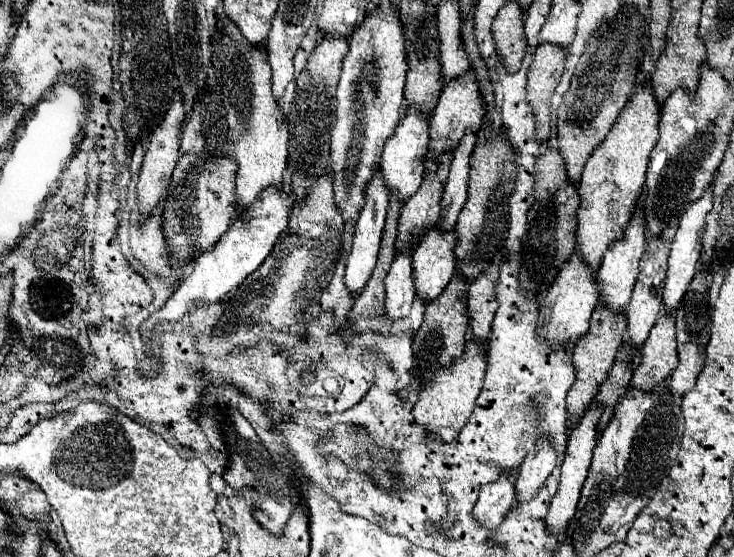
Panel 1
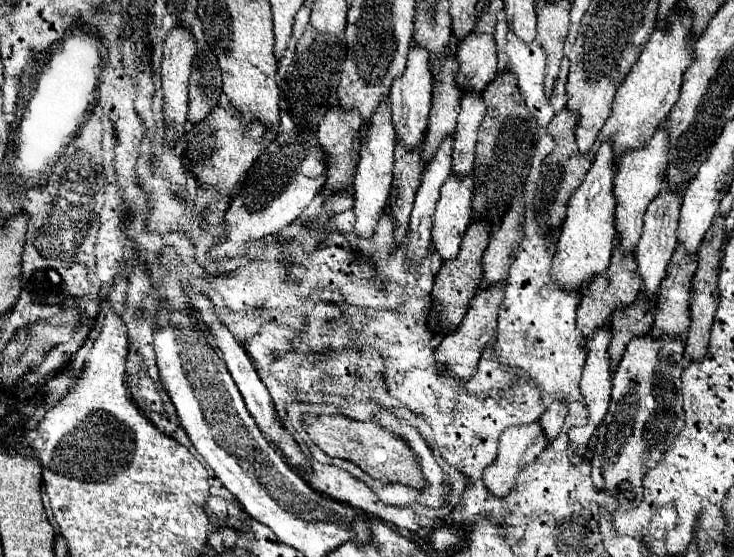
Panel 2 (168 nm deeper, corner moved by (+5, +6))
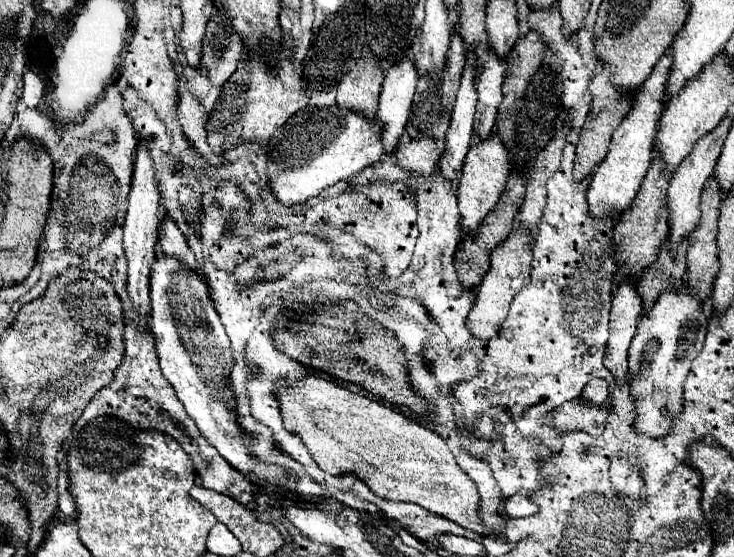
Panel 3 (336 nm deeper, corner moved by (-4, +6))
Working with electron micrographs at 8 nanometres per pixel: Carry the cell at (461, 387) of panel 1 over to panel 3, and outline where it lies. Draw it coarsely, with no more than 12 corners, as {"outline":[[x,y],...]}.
{"outline":[[529,231],[493,251],[467,319],[473,337],[499,335],[529,283]]}

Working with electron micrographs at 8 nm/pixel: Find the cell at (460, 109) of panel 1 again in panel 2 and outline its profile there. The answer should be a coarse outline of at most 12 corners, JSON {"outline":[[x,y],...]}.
{"outline":[[502,1],[478,13],[456,49],[458,83],[482,91],[496,69],[496,15]]}

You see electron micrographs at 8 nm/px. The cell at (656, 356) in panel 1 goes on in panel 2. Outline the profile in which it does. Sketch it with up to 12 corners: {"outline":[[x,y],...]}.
{"outline":[[678,247],[660,285],[652,333],[690,327],[696,255]]}

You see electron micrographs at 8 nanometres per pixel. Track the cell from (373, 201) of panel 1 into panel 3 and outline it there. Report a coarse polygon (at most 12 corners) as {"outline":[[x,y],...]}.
{"outline":[[411,59],[389,67],[377,123],[385,155],[401,143],[417,75]]}

